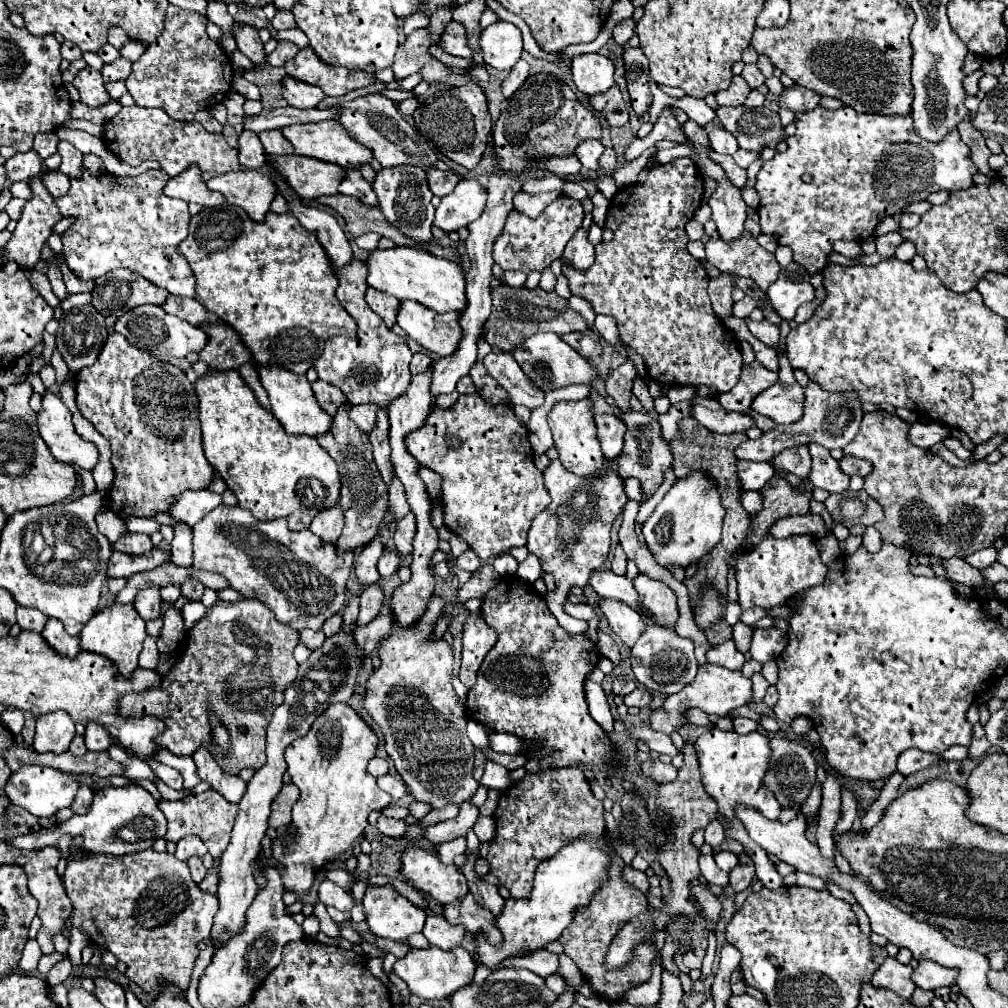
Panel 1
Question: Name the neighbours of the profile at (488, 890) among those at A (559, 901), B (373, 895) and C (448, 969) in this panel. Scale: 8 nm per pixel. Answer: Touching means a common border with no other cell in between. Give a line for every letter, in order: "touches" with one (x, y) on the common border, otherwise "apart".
A: touches (502, 908)
B: apart
C: apart

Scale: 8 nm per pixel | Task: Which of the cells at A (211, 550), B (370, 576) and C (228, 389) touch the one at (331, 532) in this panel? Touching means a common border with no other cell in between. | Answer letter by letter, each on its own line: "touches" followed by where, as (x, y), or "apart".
A: touches (320, 538)
B: apart
C: touches (319, 511)

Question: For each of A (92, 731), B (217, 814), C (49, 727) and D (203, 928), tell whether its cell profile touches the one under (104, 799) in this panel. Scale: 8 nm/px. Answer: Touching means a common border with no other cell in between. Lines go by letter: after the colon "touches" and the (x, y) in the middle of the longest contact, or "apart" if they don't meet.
A: apart
B: touches (165, 817)
C: apart
D: touches (115, 855)

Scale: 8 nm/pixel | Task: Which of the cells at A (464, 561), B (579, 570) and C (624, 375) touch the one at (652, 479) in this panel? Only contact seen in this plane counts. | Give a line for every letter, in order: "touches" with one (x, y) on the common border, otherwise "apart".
A: apart
B: touches (618, 474)
C: touches (622, 410)

